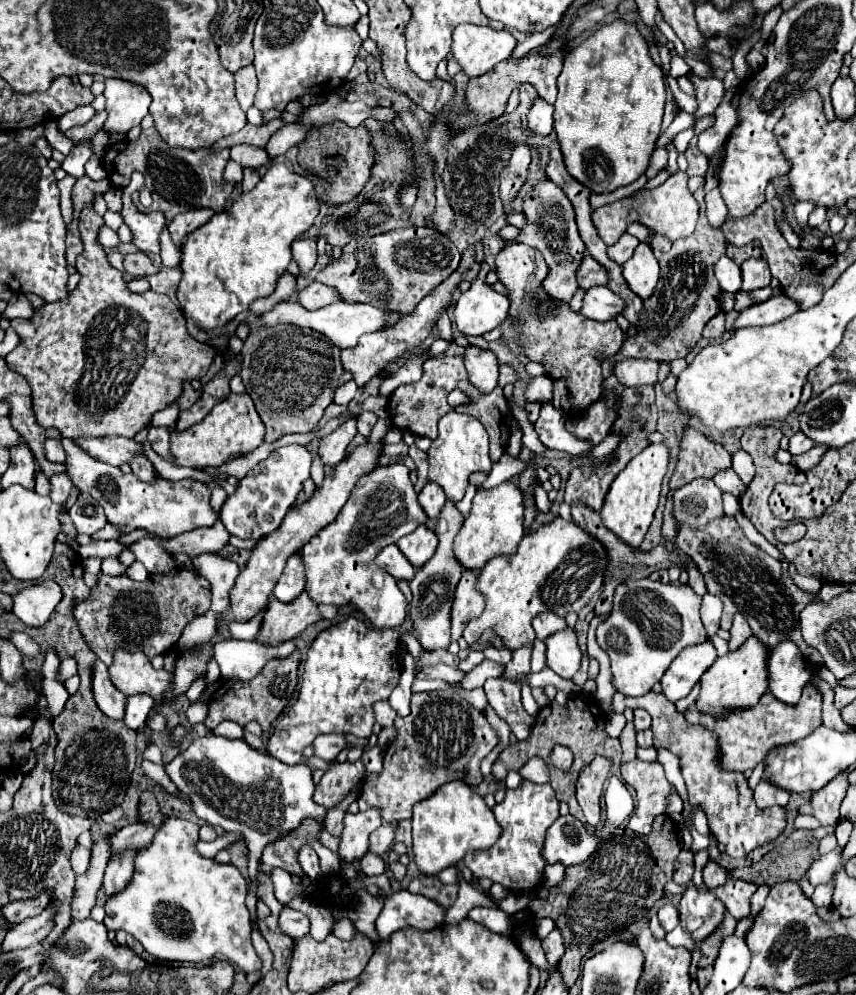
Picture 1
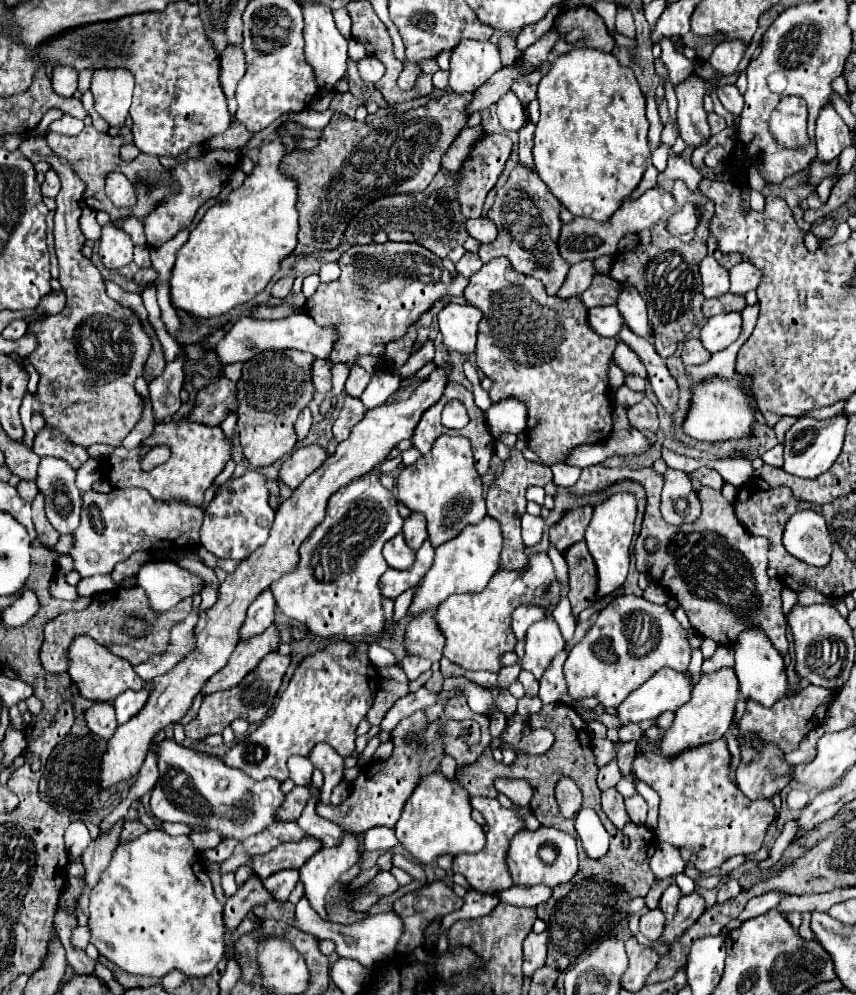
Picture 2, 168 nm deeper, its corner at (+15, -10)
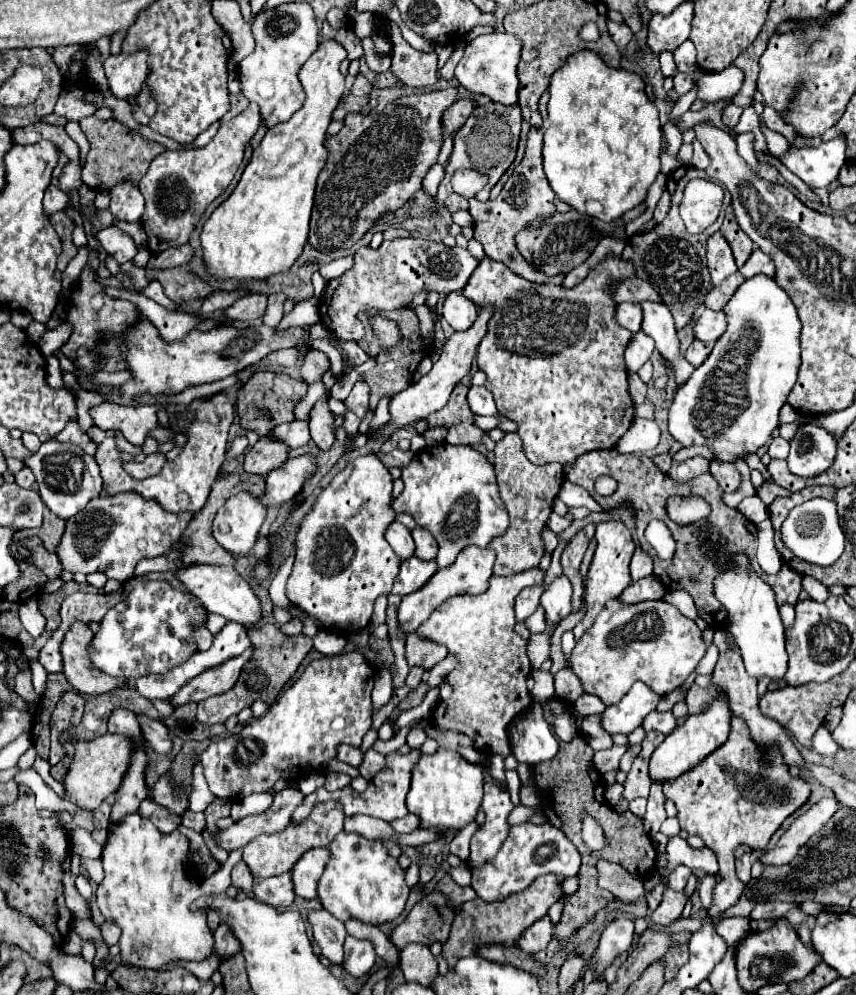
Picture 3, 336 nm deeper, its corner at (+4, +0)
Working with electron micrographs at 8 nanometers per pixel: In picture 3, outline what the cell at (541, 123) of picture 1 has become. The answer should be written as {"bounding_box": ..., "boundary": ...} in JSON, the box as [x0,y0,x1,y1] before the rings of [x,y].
{"bounding_box":[455,31,521,105],"boundary":[[[493,31],[489,35],[479,35],[467,43],[465,55],[455,69],[455,79],[475,95],[487,95],[495,103],[517,105],[519,101],[519,77],[517,63],[521,55],[521,43],[517,37],[501,31]]]}

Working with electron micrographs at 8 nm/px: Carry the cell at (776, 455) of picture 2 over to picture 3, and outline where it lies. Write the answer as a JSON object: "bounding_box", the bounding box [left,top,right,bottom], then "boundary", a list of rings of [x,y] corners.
{"bounding_box":[767,437,789,459],"boundary":[[[775,437],[769,445],[769,451],[767,451],[773,459],[787,459],[787,453],[789,453],[789,441],[783,439],[783,437]]]}

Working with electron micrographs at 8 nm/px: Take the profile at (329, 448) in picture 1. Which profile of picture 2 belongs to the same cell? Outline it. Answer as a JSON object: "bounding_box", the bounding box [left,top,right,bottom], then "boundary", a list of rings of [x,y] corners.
{"bounding_box":[278,445,328,491],"boundary":[[[310,445],[310,447],[298,447],[280,467],[278,471],[278,483],[288,485],[292,491],[296,487],[300,487],[300,483],[314,473],[324,461],[326,461],[328,453],[324,449],[320,449],[318,445]]]}

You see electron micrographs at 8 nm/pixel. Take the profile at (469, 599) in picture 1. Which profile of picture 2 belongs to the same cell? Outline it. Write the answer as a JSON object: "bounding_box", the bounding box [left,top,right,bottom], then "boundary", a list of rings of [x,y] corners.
{"bounding_box":[404,611,444,661],"boundary":[[[428,611],[412,619],[404,633],[404,649],[408,655],[418,655],[424,659],[440,661],[444,647],[444,635],[436,627],[434,611]]]}

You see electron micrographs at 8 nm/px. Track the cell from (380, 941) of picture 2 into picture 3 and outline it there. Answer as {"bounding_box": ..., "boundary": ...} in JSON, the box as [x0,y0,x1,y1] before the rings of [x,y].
{"bounding_box":[343,935,375,977],"boundary":[[[347,935],[345,941],[345,961],[343,967],[353,975],[353,977],[361,977],[363,973],[367,973],[373,963],[375,963],[375,945],[369,939],[357,939],[353,935]]]}

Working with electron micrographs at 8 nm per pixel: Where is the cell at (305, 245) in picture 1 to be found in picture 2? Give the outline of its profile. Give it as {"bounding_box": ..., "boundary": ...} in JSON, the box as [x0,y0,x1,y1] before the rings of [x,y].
{"bounding_box":[270,277,292,299],"boundary":[[[284,277],[284,279],[280,279],[274,287],[272,287],[272,291],[270,291],[270,295],[272,297],[276,297],[276,299],[286,299],[288,295],[290,295],[290,289],[292,289],[292,277]]]}

